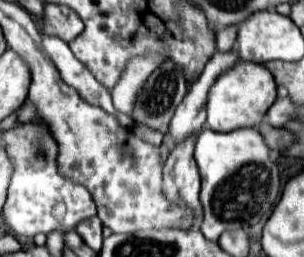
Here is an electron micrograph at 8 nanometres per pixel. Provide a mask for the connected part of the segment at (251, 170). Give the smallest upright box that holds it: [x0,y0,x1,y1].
[195,128,281,240]

